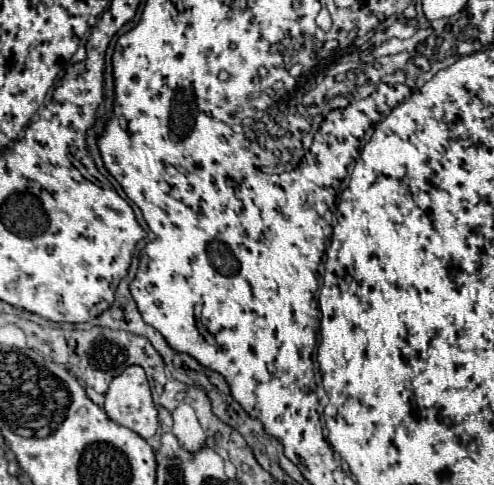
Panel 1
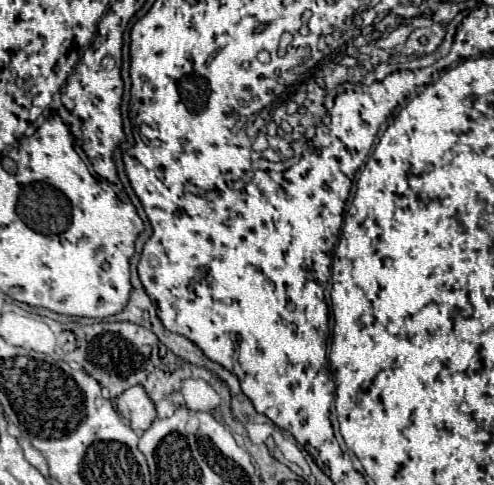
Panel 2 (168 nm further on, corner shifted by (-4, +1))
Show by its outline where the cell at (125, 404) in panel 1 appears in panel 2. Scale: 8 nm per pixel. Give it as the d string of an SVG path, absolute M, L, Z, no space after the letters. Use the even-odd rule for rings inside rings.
M130 386L118 396L118 412L134 430L148 430L148 426L156 420L154 402L148 398L142 386Z

